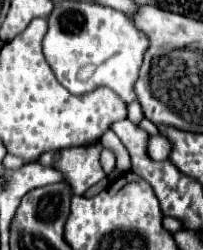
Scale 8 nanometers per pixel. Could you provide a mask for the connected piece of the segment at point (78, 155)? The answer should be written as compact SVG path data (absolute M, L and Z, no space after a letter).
M92 142L86 146L46 152L40 156L40 162L44 166L54 166L62 170L74 194L84 194L90 186L94 186L106 176L100 166L100 152L102 152L102 144Z

